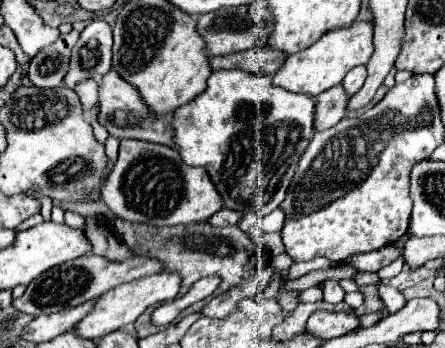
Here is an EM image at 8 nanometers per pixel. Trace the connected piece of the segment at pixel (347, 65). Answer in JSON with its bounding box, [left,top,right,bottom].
[272,22,372,98]

